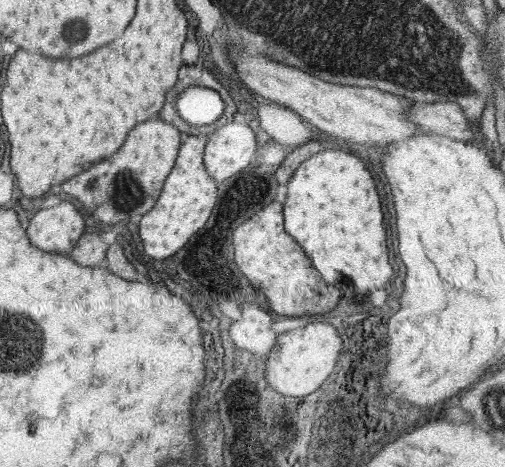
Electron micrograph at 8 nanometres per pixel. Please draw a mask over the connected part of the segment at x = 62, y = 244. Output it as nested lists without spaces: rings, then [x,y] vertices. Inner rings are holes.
[[[66,200],[34,208],[25,234],[32,246],[51,253],[69,252],[84,230],[84,221],[76,208]]]

